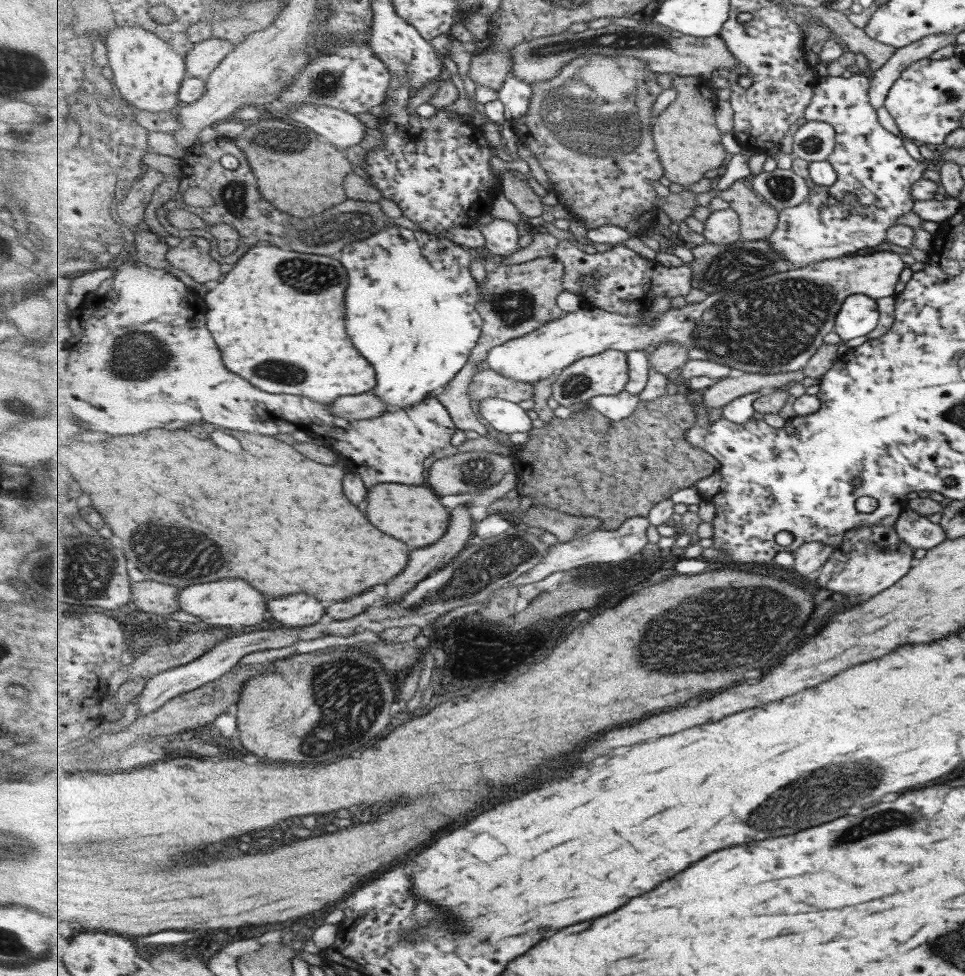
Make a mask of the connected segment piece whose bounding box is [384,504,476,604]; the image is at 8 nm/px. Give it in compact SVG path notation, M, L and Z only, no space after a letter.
M459 504L459 506L451 510L451 527L447 530L447 534L443 535L441 540L438 540L435 544L427 546L425 548L419 548L415 552L411 552L411 564L407 564L405 570L391 579L391 582L387 583L388 591L387 597L384 602L387 604L393 604L393 602L399 602L410 591L413 591L423 580L429 577L432 573L445 568L461 551L463 551L469 545L469 539L474 535L476 523L471 520L471 512L469 507L465 504Z

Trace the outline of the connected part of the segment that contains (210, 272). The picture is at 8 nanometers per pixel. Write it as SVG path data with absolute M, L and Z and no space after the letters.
M199 236L185 237L167 253L171 264L196 282L212 286L221 278L221 264L211 258L209 242Z

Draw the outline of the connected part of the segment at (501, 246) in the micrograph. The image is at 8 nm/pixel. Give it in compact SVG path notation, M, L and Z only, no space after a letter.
M494 215L491 222L478 228L485 238L486 248L492 254L510 257L522 246L522 241L526 241L523 234L519 232L518 224Z

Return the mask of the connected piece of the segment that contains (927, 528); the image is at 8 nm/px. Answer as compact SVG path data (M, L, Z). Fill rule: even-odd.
M906 506L895 520L893 530L905 544L911 546L913 551L916 548L929 550L945 538L939 524L930 522Z

